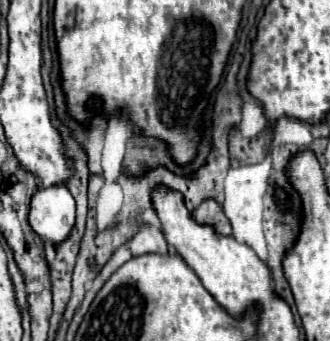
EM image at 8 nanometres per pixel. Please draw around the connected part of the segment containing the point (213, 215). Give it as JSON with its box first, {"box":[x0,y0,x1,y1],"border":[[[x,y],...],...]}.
{"box":[194,199,232,235],"border":[[[208,199],[204,201],[196,211],[194,211],[194,219],[196,223],[200,225],[210,225],[214,227],[214,231],[218,231],[220,235],[232,235],[232,227],[222,211],[222,207],[214,201],[214,199]]]}

